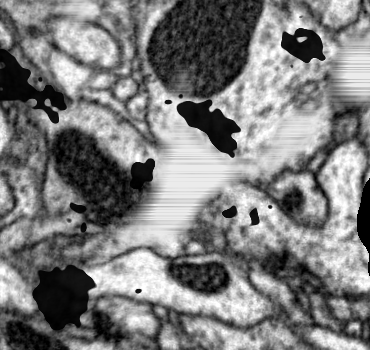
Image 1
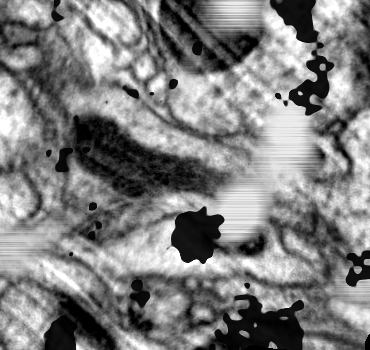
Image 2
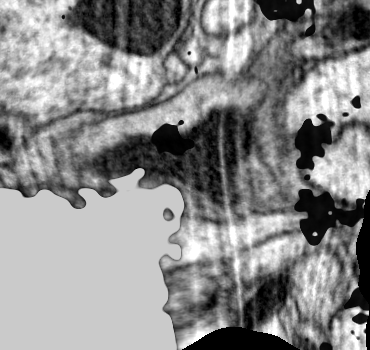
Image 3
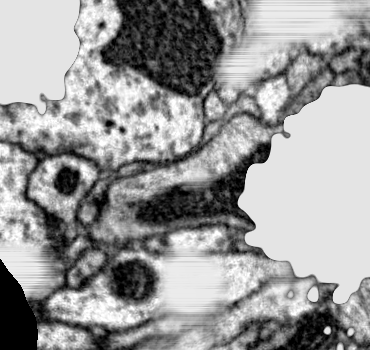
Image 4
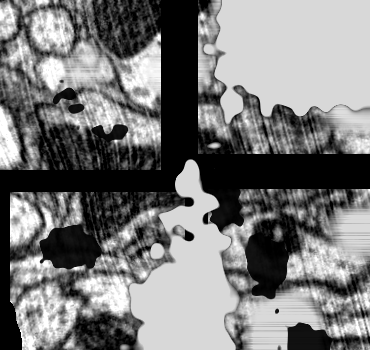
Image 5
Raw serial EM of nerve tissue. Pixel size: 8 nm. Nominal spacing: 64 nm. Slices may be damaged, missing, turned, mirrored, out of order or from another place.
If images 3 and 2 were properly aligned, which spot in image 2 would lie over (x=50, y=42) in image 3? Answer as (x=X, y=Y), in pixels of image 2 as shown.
(x=288, y=55)

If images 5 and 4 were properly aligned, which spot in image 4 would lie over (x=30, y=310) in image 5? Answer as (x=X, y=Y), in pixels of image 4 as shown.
(x=367, y=291)

